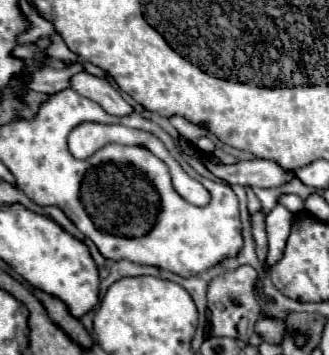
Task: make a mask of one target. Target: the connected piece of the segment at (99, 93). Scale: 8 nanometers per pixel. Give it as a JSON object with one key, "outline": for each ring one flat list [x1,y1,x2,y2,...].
{"outline":[[79,72,77,76,73,76,71,86,75,92,97,102,105,112,109,112,113,116,127,116,129,112,133,112,133,106,129,102,125,102,121,92,117,88,113,88,107,80,101,80,87,72]]}

